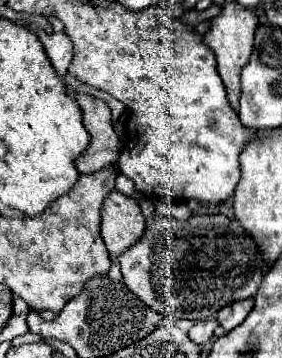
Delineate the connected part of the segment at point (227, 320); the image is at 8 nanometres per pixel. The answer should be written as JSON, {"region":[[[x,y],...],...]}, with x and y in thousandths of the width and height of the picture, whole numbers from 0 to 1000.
{"region":[[[862,835],[855,846],[819,846],[812,858],[791,858],[791,863],[770,874],[777,908],[784,908],[798,925],[819,925],[819,919],[833,919],[840,908],[855,908],[855,902],[869,897],[869,885],[883,880],[883,869],[897,863],[890,846],[897,846],[890,835]]]}

